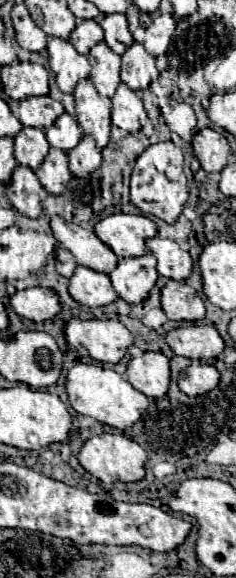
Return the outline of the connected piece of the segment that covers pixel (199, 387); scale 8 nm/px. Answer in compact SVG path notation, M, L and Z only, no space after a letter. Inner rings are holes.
M191 364L181 372L181 378L177 380L181 392L187 396L201 396L219 384L219 372L215 366L209 364Z

